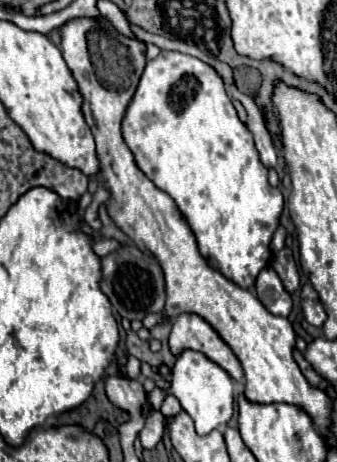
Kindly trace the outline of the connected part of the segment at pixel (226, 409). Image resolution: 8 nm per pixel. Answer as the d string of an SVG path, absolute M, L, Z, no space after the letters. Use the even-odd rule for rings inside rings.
M183 350L175 358L173 374L171 374L171 388L161 390L155 387L147 396L149 403L155 410L160 410L167 394L175 394L181 402L181 408L193 418L197 434L205 436L211 430L223 426L233 416L233 378L213 360L197 350Z

